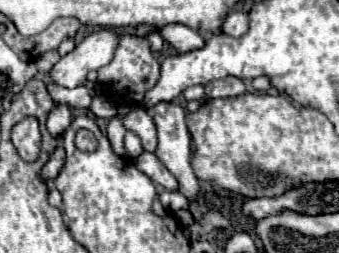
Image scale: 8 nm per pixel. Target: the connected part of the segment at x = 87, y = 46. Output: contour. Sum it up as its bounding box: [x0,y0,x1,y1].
[48,29,120,89]

